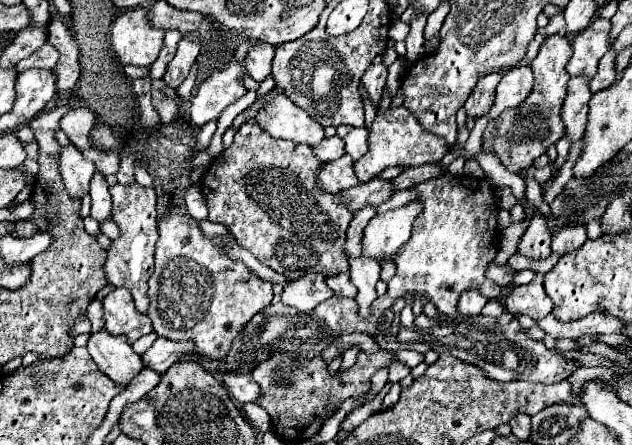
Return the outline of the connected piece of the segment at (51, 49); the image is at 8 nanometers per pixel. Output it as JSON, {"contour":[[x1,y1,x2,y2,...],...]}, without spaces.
{"contour":[[47,42,47,44,43,44,37,52,33,52,29,58,23,58,23,60,17,64,17,70,19,70,19,72,25,72,25,70,29,70,29,68,45,68,45,70,49,70,49,68,53,68,53,66,57,64,57,60,59,60,57,48]]}

